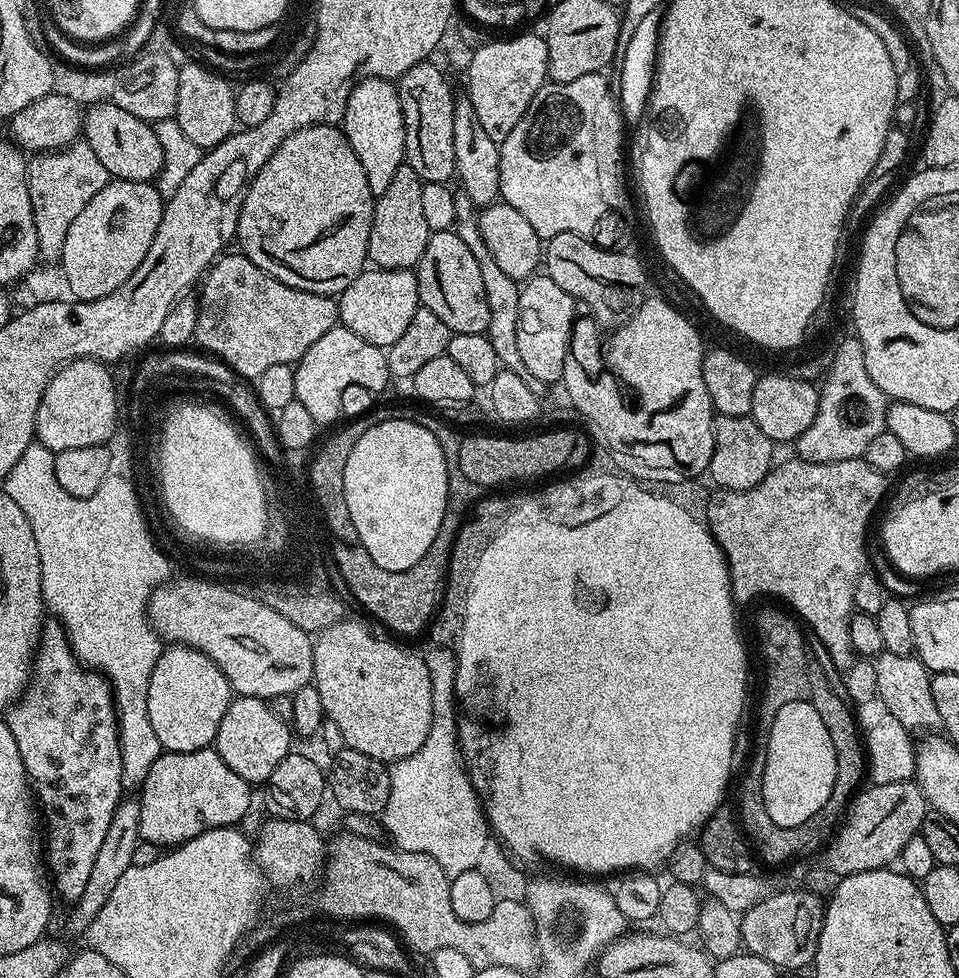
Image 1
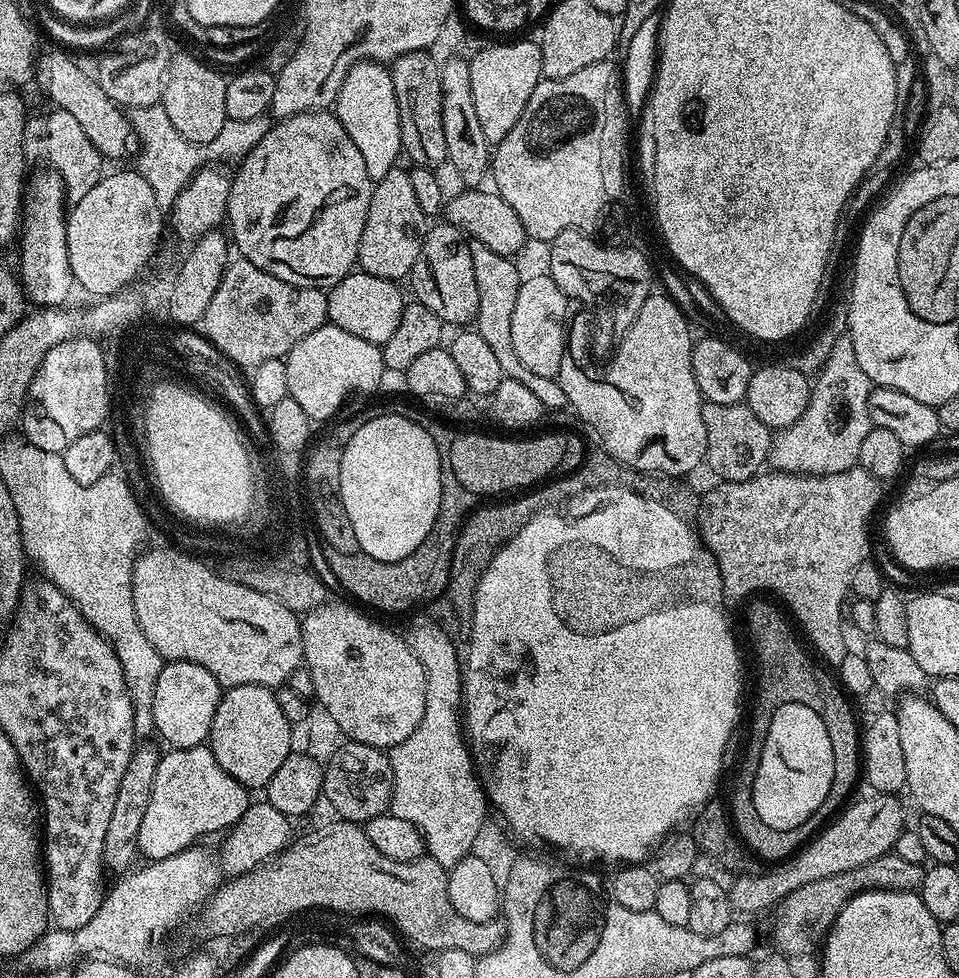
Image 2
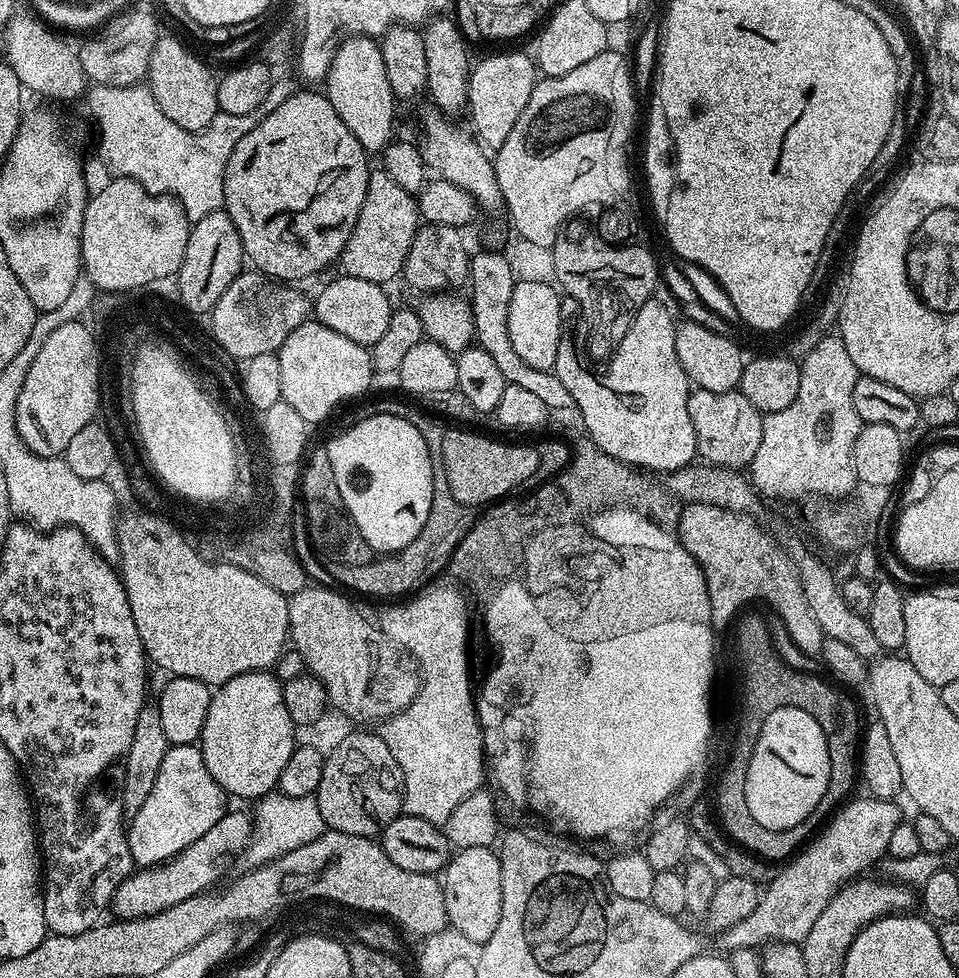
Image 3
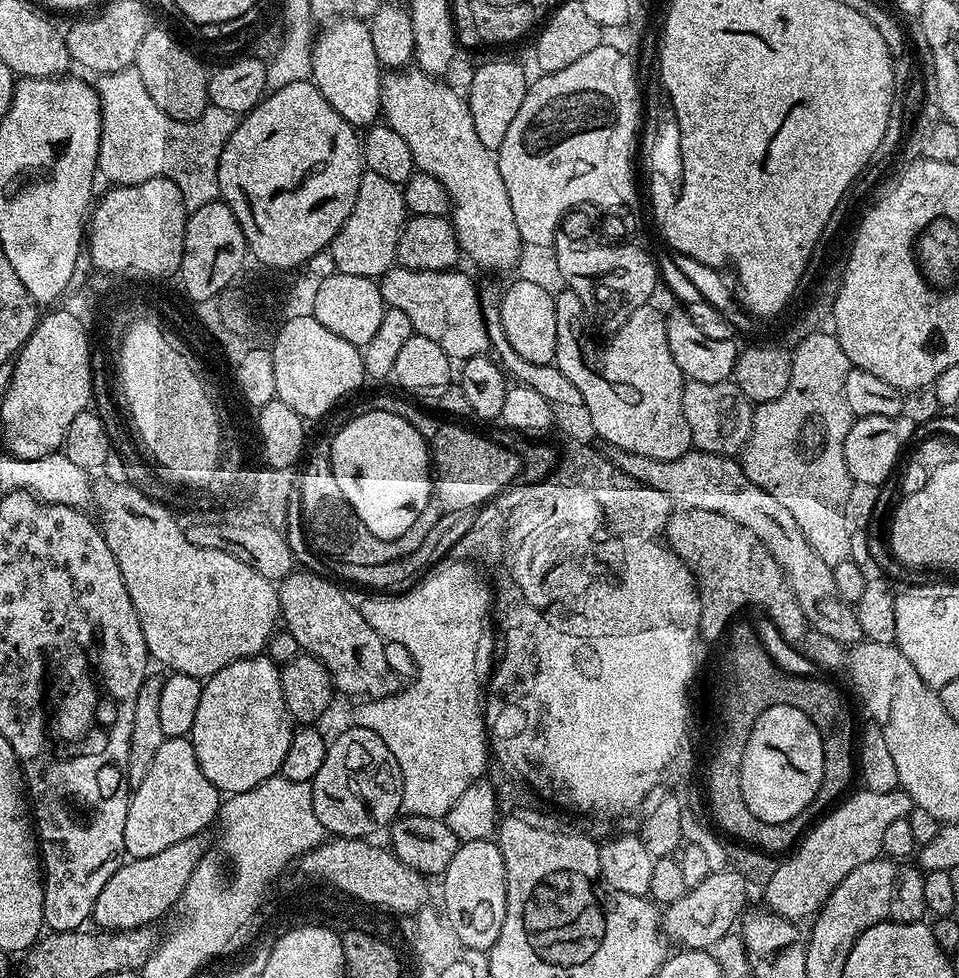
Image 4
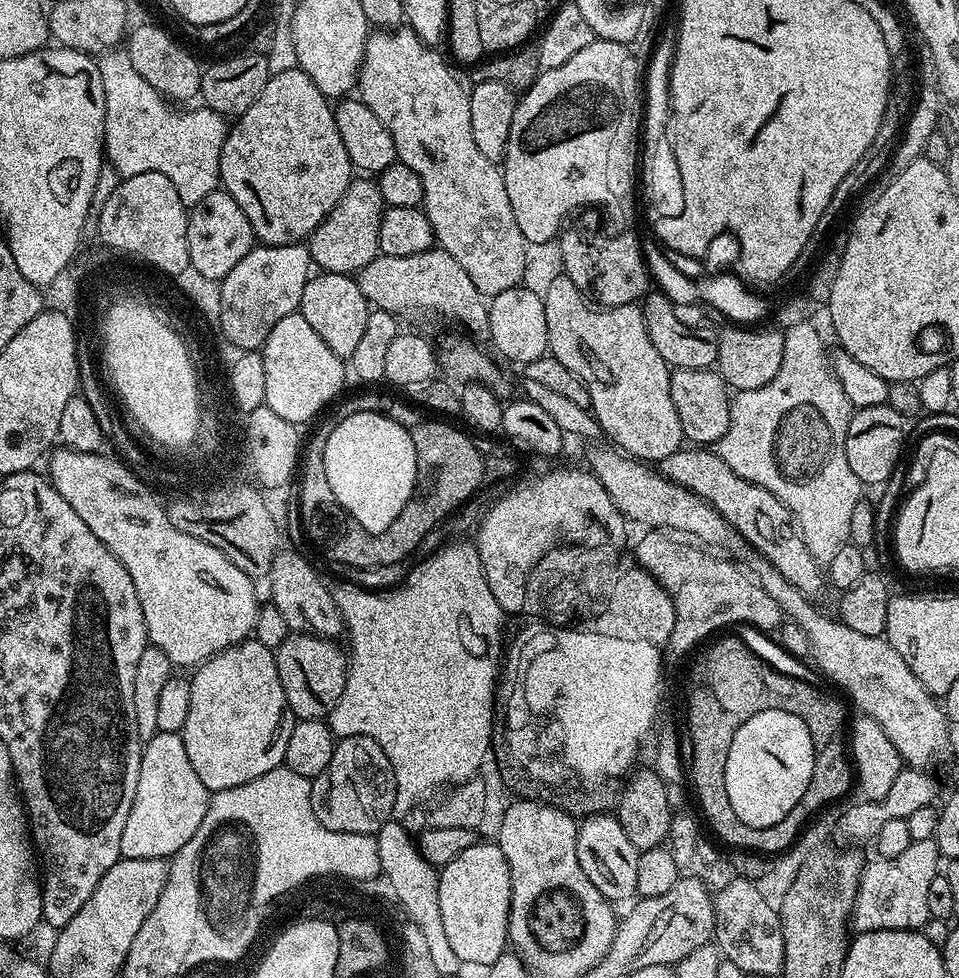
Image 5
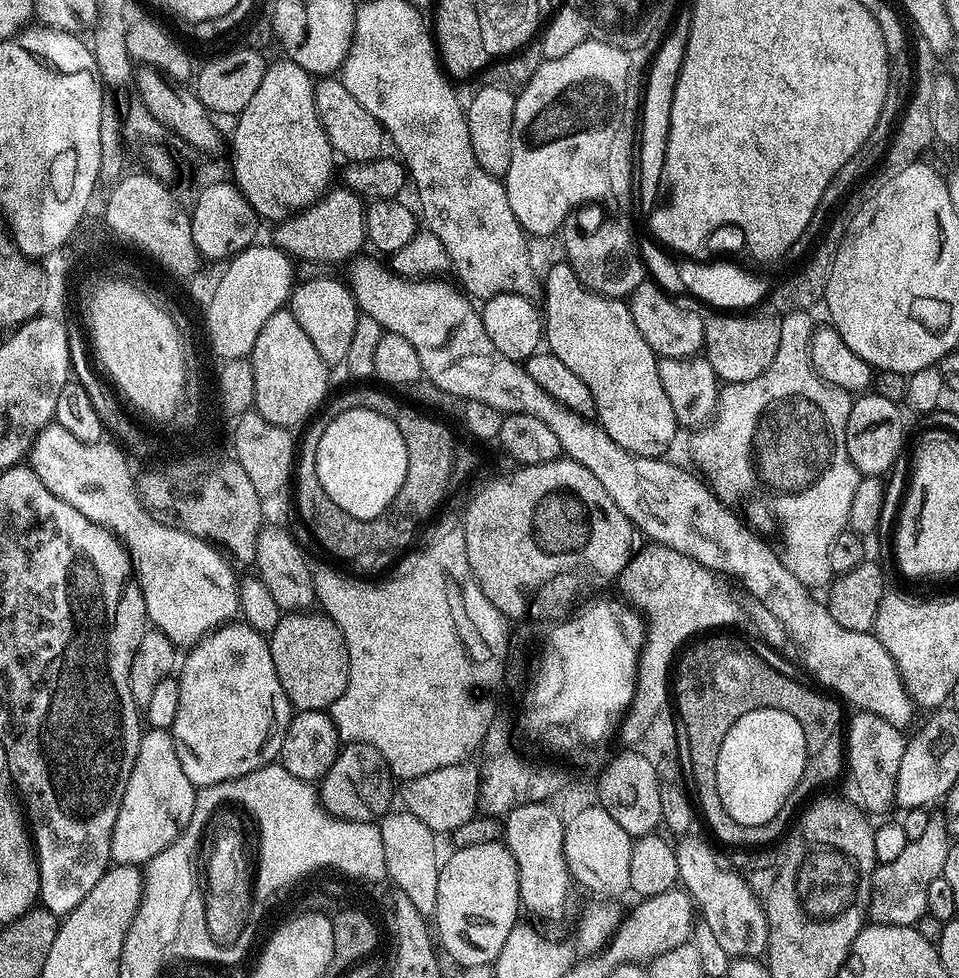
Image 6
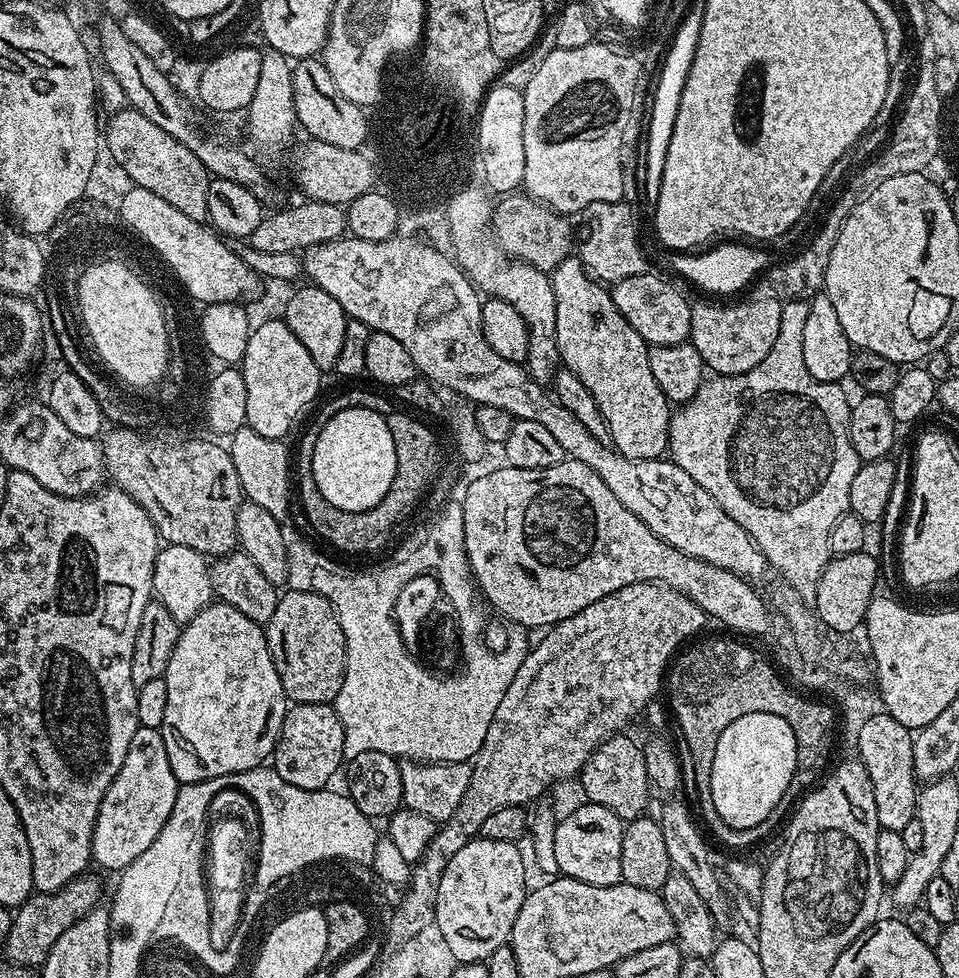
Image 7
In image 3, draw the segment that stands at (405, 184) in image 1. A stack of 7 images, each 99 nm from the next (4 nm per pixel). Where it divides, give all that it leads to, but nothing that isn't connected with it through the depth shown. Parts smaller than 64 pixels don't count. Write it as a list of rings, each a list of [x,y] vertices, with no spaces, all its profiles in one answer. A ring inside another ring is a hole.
[[[369,171],[364,205],[338,261],[339,267],[344,267],[341,268],[343,275],[388,286],[395,276],[403,273],[406,254],[410,254],[410,242],[414,242],[414,234],[421,223],[417,197],[398,186],[386,171]]]

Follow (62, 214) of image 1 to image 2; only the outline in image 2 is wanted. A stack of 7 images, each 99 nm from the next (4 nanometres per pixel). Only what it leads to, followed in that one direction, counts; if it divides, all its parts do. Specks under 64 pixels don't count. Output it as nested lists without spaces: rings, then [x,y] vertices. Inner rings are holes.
[[[57,108],[46,116],[29,115],[25,119],[23,154],[27,163],[40,162],[42,164],[39,165],[47,166],[62,178],[65,197],[72,204],[81,201],[83,195],[98,184],[106,168],[103,156],[97,147],[90,142],[82,124],[78,122],[74,114],[67,114]]]

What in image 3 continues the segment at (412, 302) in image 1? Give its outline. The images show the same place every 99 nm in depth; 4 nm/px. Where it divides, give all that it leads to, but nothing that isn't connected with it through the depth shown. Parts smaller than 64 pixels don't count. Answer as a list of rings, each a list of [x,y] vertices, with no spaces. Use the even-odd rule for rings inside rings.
[[[337,275],[337,280],[332,280],[320,293],[314,296],[314,316],[319,323],[325,324],[334,334],[342,334],[342,338],[350,338],[350,342],[358,342],[363,348],[371,349],[373,344],[382,338],[386,326],[390,326],[390,318],[394,311],[394,304],[388,301],[388,296],[383,287],[374,282],[366,282],[366,278]]]

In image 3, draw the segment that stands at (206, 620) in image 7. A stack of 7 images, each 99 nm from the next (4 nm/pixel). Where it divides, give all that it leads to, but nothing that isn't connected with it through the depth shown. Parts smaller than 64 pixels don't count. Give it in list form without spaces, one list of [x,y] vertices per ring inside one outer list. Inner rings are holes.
[[[265,670],[238,674],[213,691],[198,747],[210,778],[229,797],[256,802],[277,791],[282,770],[298,746],[297,729],[286,710],[283,689],[283,683]]]

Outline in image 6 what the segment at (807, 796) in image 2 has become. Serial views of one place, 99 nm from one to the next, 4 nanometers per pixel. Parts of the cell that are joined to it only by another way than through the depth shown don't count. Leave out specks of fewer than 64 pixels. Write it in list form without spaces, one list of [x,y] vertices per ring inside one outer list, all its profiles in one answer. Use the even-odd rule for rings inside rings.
[[[779,708],[778,710],[750,710],[750,714],[742,714],[742,718],[735,720],[730,726],[730,730],[726,730],[726,738],[722,738],[722,746],[718,750],[718,798],[722,798],[722,806],[726,806],[726,814],[730,814],[733,825],[745,828],[746,826],[762,827],[766,822],[770,822],[770,818],[780,816],[783,813],[784,803],[788,799],[793,799],[796,787],[800,785],[802,774],[806,770],[806,762],[808,761],[808,747],[806,746],[806,734],[802,734],[802,727],[797,720],[786,714],[786,710]]]

